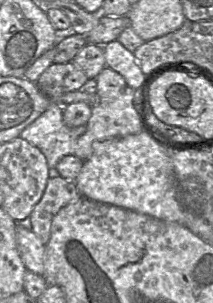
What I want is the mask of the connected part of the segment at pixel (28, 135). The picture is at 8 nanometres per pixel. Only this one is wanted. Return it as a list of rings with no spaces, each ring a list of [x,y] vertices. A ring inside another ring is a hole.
[[[52,102],[47,110],[20,133],[20,138],[37,147],[46,157],[52,173],[66,155],[73,155],[78,138],[86,131],[86,125],[75,128],[63,122],[63,107]]]

